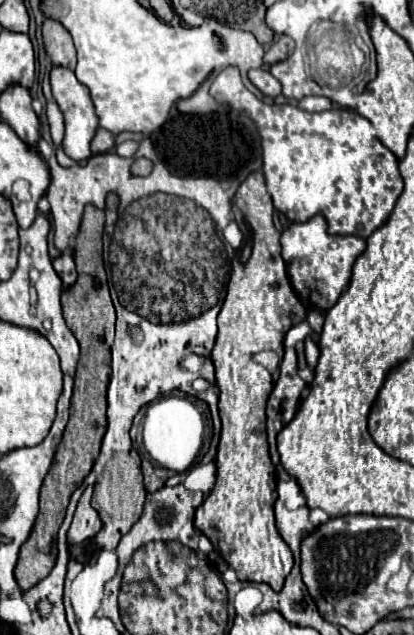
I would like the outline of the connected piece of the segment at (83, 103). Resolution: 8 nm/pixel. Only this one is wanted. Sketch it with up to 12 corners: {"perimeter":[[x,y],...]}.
{"perimeter":[[53,66],[51,86],[65,116],[63,150],[81,162],[97,118],[89,88]]}

